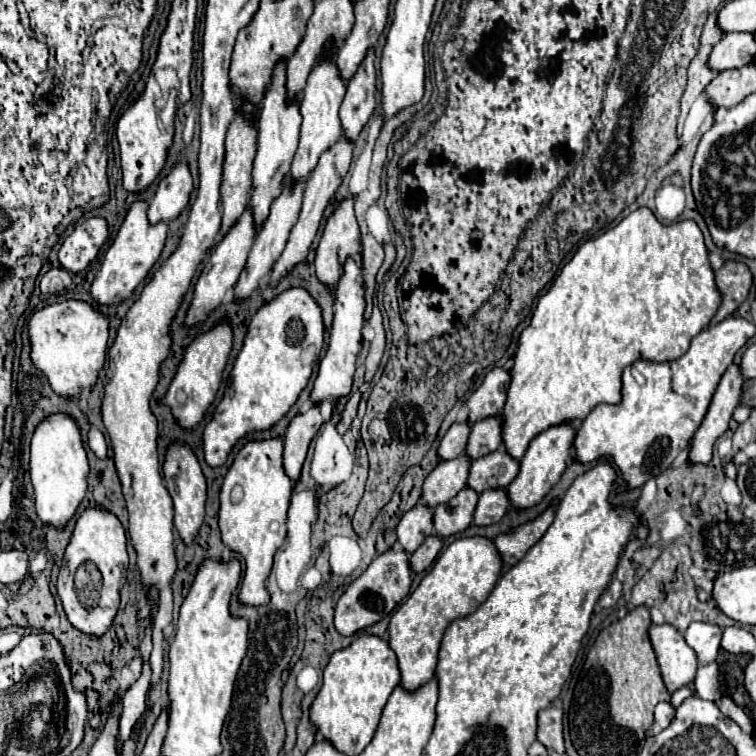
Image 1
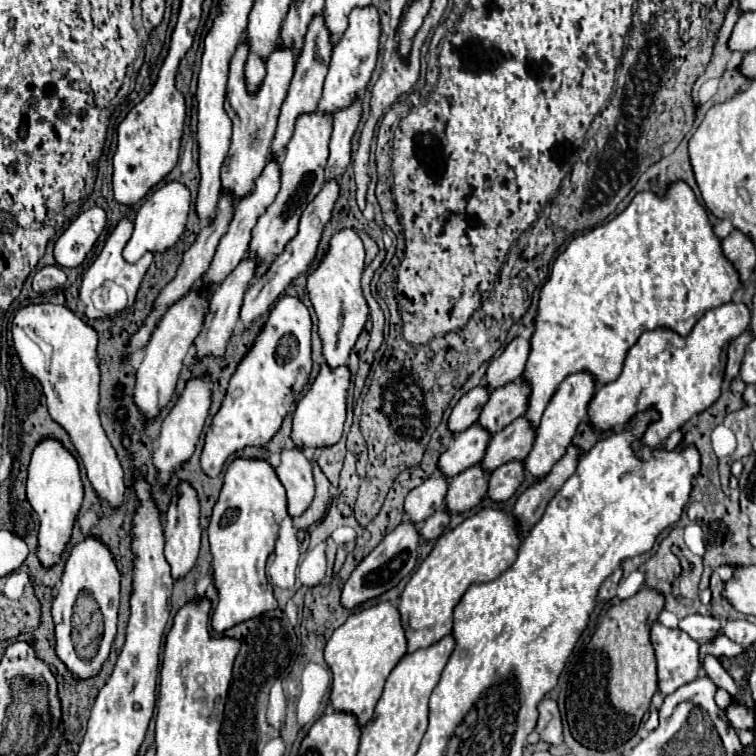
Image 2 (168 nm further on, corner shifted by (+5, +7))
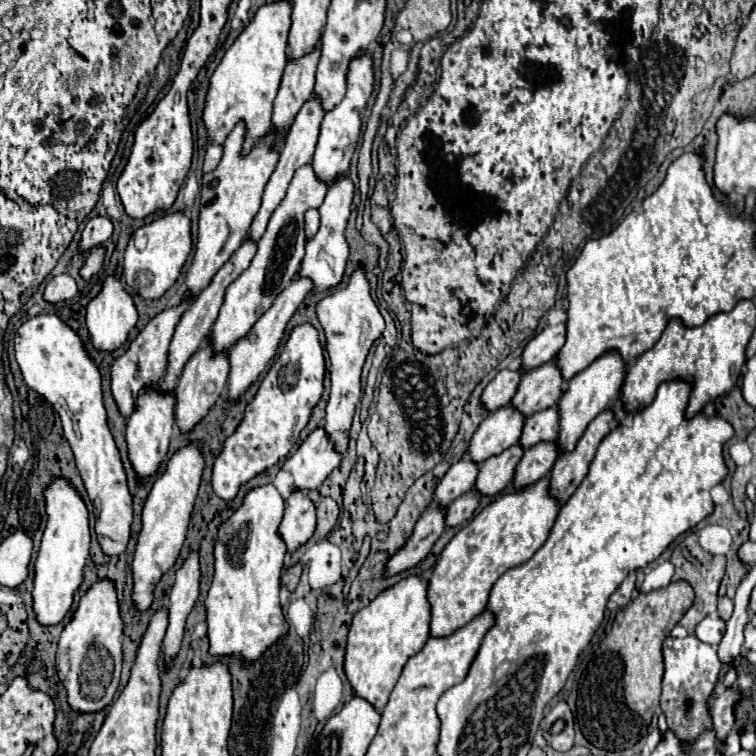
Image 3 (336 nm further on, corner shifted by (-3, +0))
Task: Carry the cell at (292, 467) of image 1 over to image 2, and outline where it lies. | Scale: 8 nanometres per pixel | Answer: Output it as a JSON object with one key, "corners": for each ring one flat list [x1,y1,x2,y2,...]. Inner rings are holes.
{"corners":[[284,449,276,475,288,495,288,515,300,517,314,499,314,479,308,459,298,449]]}

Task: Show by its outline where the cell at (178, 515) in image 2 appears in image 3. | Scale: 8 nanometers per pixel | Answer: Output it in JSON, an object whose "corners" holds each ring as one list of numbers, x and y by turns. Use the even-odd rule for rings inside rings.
{"corners":[[192,550,188,558,182,562,182,566,176,570,176,582,170,592,170,624,164,636,166,664,170,664,170,660,180,650,186,616,200,594,198,584,200,584,200,560,198,552]]}

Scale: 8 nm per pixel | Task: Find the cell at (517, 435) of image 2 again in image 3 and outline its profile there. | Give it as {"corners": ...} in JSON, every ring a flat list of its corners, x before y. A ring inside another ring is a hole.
{"corners":[[548,408,542,412,532,414,530,418,526,418,524,422,524,432,518,440,518,444,528,450,544,440,554,442,558,438,558,410,556,408]]}

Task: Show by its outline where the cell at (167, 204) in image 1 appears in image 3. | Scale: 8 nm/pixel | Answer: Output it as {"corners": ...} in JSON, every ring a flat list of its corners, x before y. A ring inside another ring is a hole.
{"corners":[[170,212,158,216,154,222,144,224,132,234,124,254,124,280,146,300,160,298,176,282,190,250,190,216,186,212]]}

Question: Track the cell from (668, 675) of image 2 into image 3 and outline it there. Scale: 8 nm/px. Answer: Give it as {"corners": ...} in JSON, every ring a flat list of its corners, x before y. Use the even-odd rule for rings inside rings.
{"corners":[[668,636,662,644,662,654,664,654,666,672,662,680,660,706,666,714,668,726,678,734,678,738,694,740,702,730,712,726,712,722,708,722,706,702,718,678,718,670,720,670,718,654,710,644,700,642,696,636,686,636,682,640]]}

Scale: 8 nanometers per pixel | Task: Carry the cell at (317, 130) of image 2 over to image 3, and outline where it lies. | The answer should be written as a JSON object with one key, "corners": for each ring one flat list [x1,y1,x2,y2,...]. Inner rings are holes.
{"corners":[[304,164,296,170,284,200,274,210,268,228,258,242,258,252,252,264,226,290,220,316,212,328,212,342,218,352,230,350,242,336,246,336,258,316,262,316,272,306,276,294,282,292,296,276,296,268,300,268,304,258,304,212,308,212,308,208,318,208,326,196,326,190,328,184,324,184,324,180,312,172,312,164]]}

